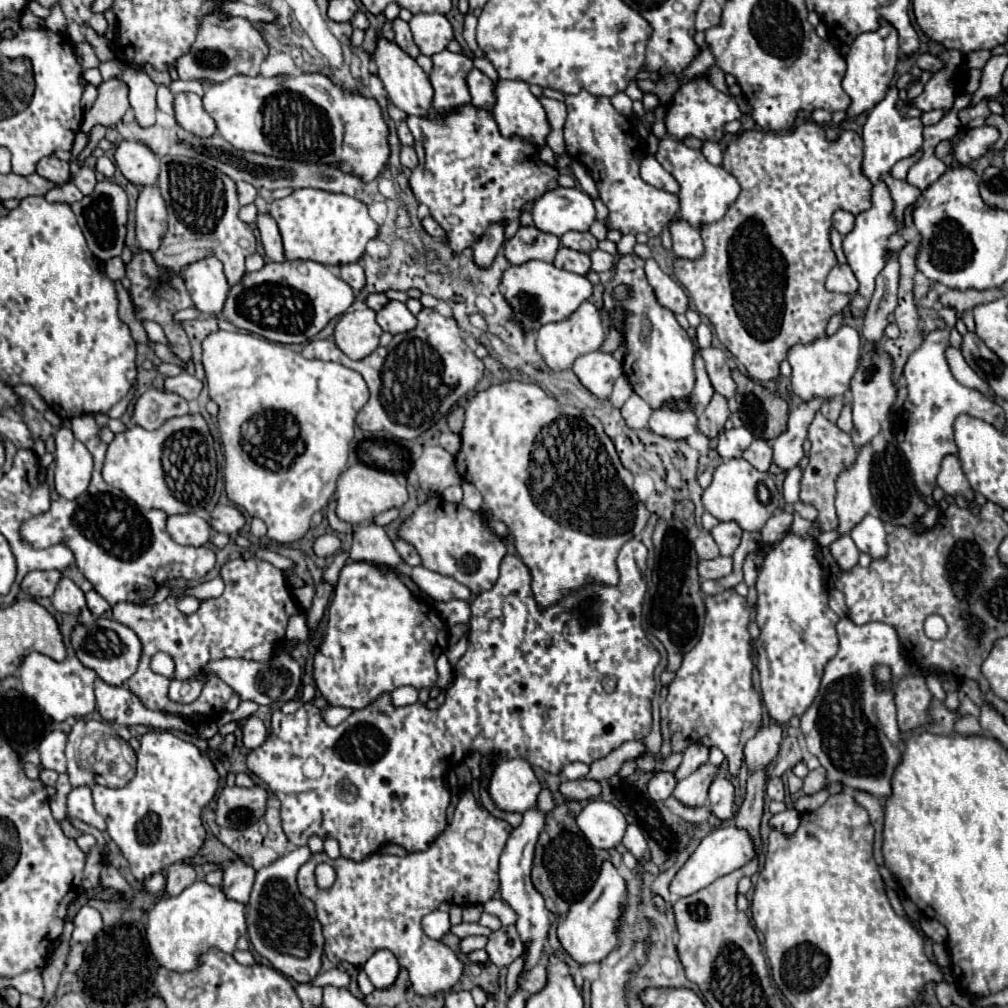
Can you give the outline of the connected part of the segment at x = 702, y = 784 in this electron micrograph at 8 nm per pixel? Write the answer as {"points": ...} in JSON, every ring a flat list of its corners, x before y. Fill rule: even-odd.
{"points":[[701,765,695,773,681,779,673,791,673,797,681,801,685,807,703,807,707,803,707,789,717,775,719,767,715,765]]}

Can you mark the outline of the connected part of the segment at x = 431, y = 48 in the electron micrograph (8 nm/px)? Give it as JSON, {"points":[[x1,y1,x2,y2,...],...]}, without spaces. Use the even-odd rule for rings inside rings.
{"points":[[419,13,413,15,409,21,413,39,423,55,435,55,439,53,451,39,453,29,445,15,439,13]]}

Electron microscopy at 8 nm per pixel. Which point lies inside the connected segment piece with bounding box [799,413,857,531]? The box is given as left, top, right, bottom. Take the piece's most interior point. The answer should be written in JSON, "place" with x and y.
{"place":[832,451]}

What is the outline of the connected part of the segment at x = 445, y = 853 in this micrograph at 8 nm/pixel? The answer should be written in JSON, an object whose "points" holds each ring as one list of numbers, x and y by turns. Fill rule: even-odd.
{"points":[[465,791,455,807,451,825,435,839,433,847,429,847,427,851,409,853,405,857,375,853,375,855,369,855,367,859,363,859,361,863,355,863,345,857,329,859,327,853,315,853,311,857,311,861,307,861,299,869,297,883,299,883,299,891,305,897,313,899,313,903,317,907,317,919,323,925,325,955,329,957,329,961,333,961,333,963,347,961,355,967,363,967,363,963,367,963,367,959,375,951,387,949,397,957,399,965,409,971,409,979,411,979,411,985,417,995,427,997,427,995,451,991,453,985,463,975,463,963,447,945,433,941,423,933,421,919,427,913,435,911,441,903,451,903,451,905,459,905,459,907,487,903,495,895,495,891,499,889,499,875,497,875,499,857,501,857,501,851,505,847,509,833,511,833,509,823,495,819,479,803,475,803,475,797,471,791],[319,863,329,863,337,873,333,887,327,891,321,891,315,885,315,867]]}

